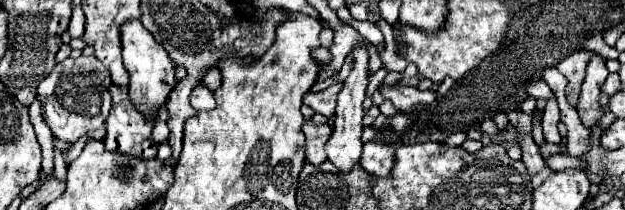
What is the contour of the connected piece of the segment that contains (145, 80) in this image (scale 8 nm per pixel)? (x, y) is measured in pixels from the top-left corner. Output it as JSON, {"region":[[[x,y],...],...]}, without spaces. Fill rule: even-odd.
{"region":[[[131,20],[131,22],[125,22],[125,26],[121,26],[121,44],[123,44],[123,64],[131,78],[131,84],[129,84],[131,102],[147,118],[147,122],[155,126],[159,120],[159,110],[165,106],[171,90],[177,84],[175,66],[169,54],[163,50],[163,46],[159,46],[159,42],[155,42],[155,38],[151,38],[151,34],[143,30],[141,22]]]}

